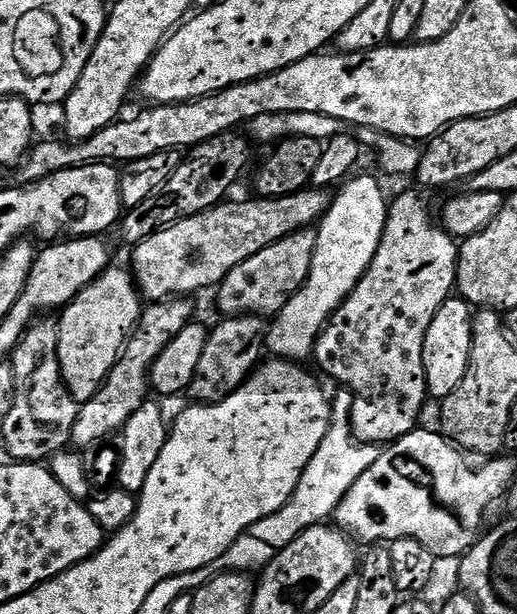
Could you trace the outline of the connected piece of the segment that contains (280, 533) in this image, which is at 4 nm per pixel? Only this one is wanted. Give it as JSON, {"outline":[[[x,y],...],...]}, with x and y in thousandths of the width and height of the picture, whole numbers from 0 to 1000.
{"outline":[[[656,638],[650,648],[646,643],[644,655],[640,695],[629,704],[629,713],[621,717],[605,749],[598,749],[567,808],[536,834],[497,847],[497,853],[484,860],[484,870],[497,873],[497,879],[520,886],[534,899],[574,879],[574,873],[582,873],[582,866],[590,866],[598,858],[631,852],[646,839],[675,795],[691,788],[698,769],[712,765],[737,736],[731,725],[691,720],[679,707],[679,678],[673,673],[679,658],[677,642]]]}

